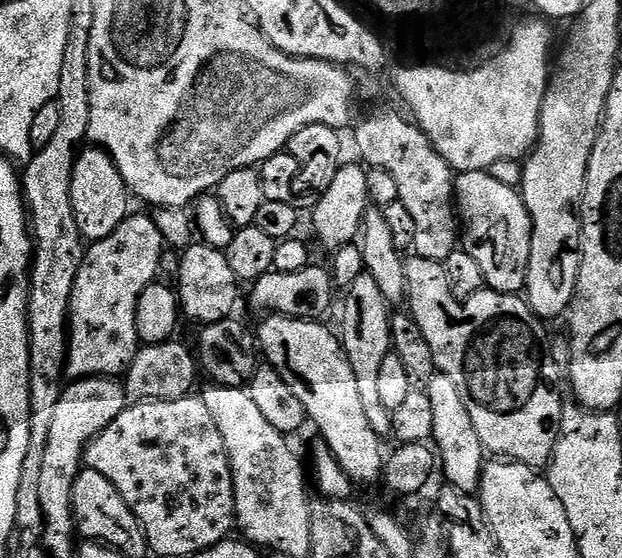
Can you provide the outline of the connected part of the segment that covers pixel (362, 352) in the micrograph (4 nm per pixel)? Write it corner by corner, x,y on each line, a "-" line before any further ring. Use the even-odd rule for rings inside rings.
367,273
350,284
344,296
344,312
340,315
338,326
340,344
344,346
350,369
354,369
354,381
358,381
358,394
366,421
370,421
370,429
374,429
376,435
388,437
392,434
392,416
380,400
378,373
382,370
382,361
386,361
392,351
392,331
388,327
390,304
382,297
374,277

